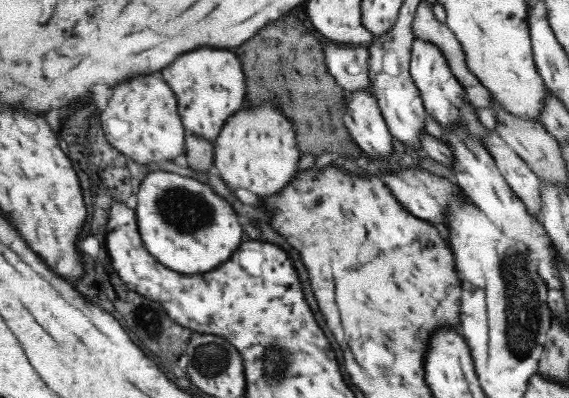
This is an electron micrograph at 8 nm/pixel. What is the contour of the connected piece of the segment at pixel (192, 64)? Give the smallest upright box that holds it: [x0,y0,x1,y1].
[162,47,247,143]

